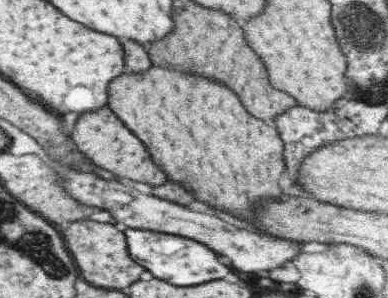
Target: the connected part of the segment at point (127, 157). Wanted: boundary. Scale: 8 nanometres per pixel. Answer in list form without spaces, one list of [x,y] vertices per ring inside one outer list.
[[[108,106],[95,112],[81,114],[73,127],[71,138],[83,155],[96,166],[103,168],[104,172],[112,173],[117,178],[129,178],[151,186],[159,186],[167,180],[165,174],[159,168],[155,168],[151,156],[143,146],[143,141],[139,140]]]

